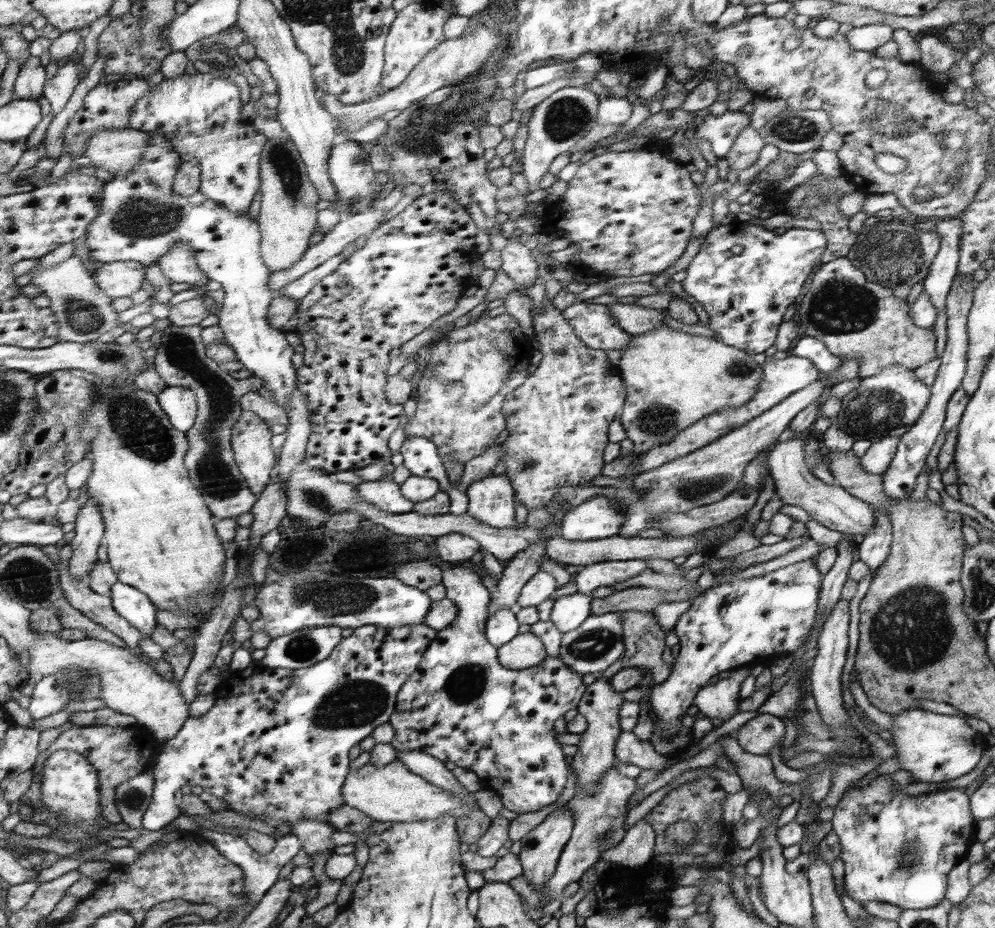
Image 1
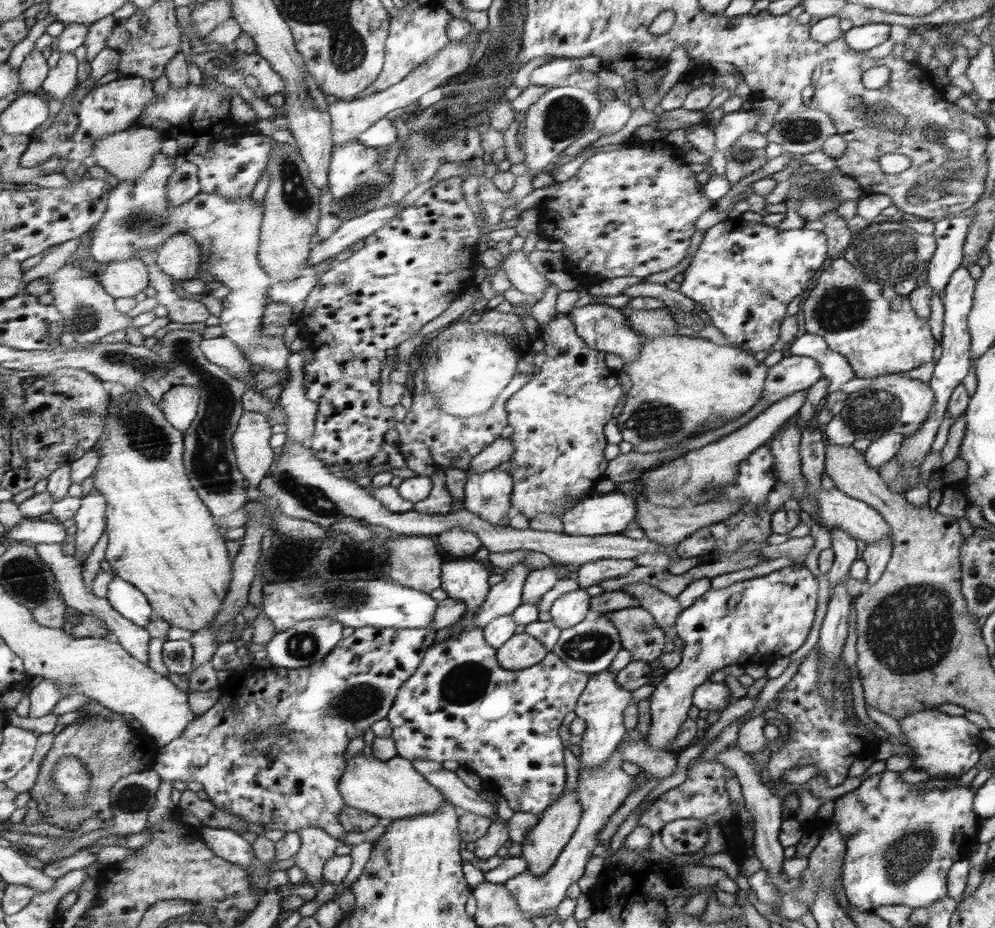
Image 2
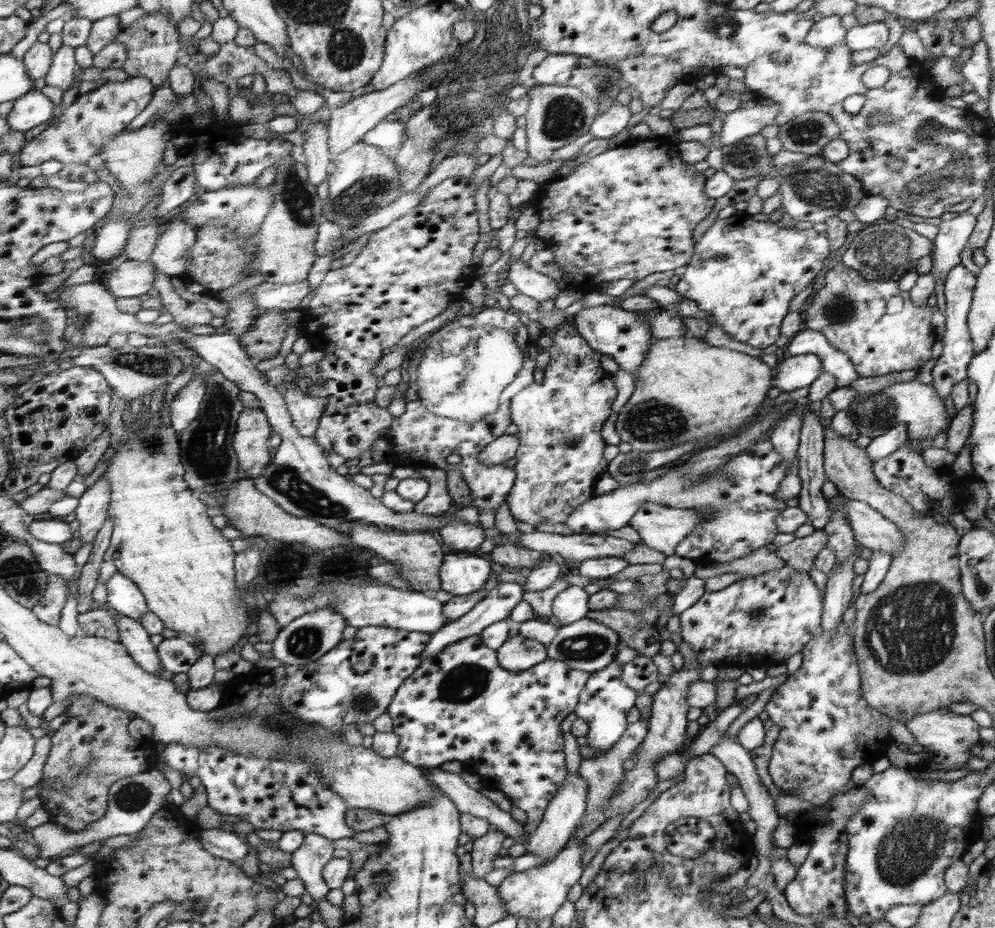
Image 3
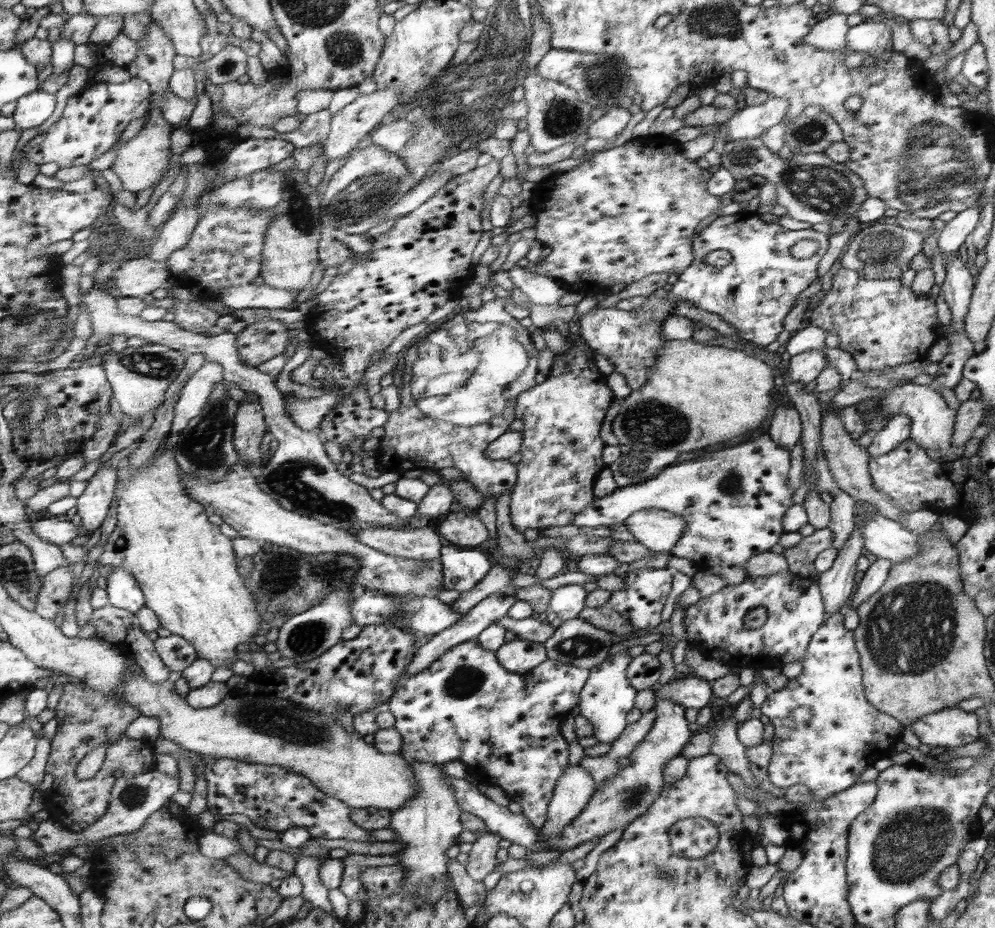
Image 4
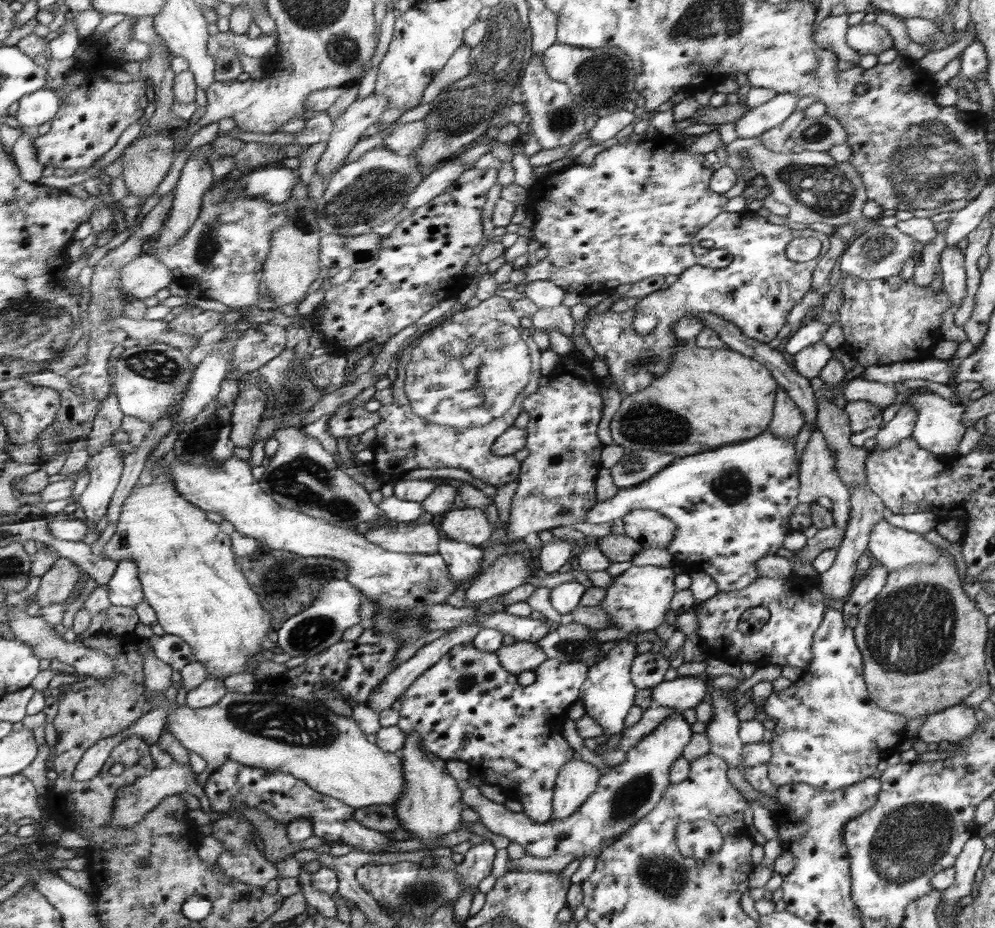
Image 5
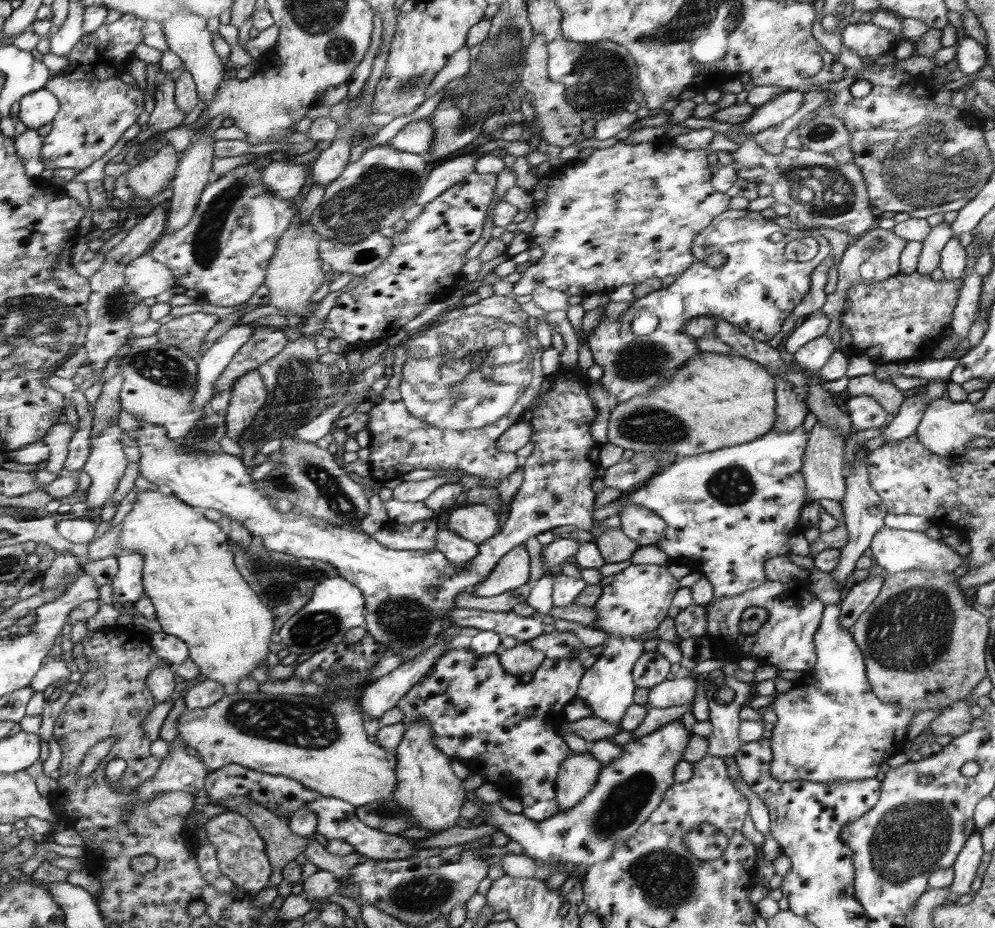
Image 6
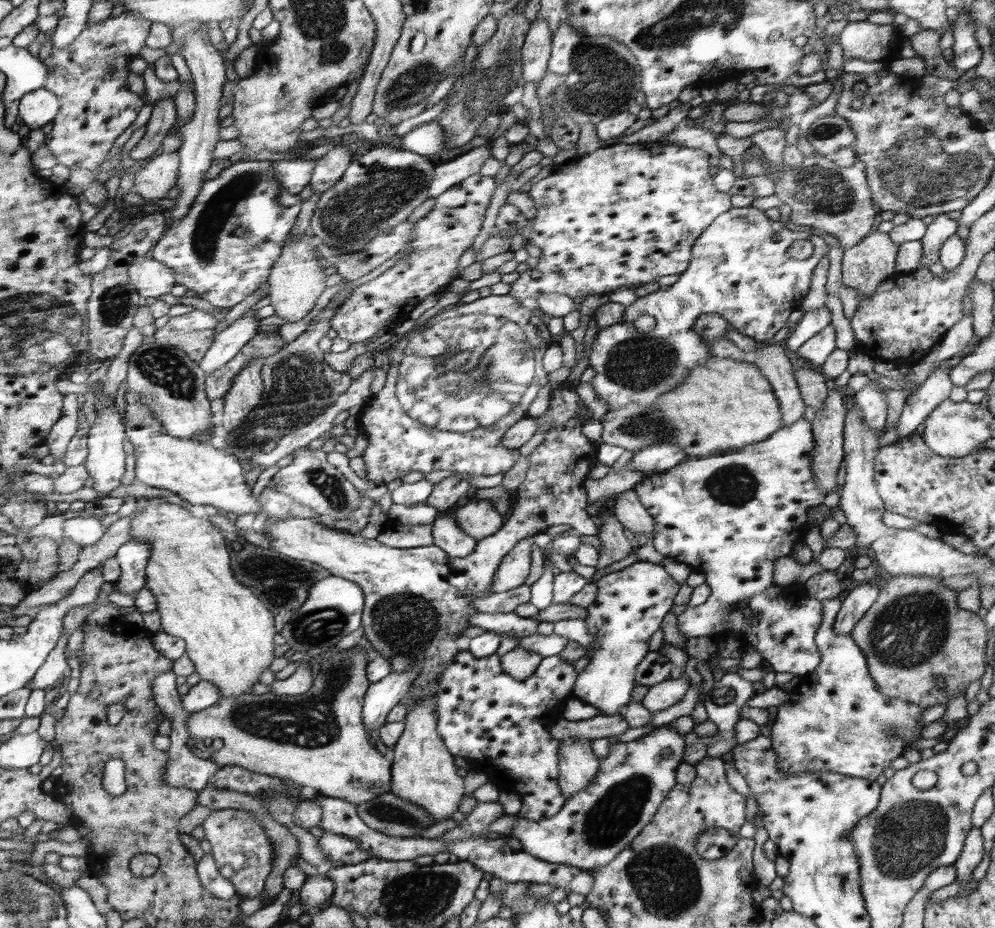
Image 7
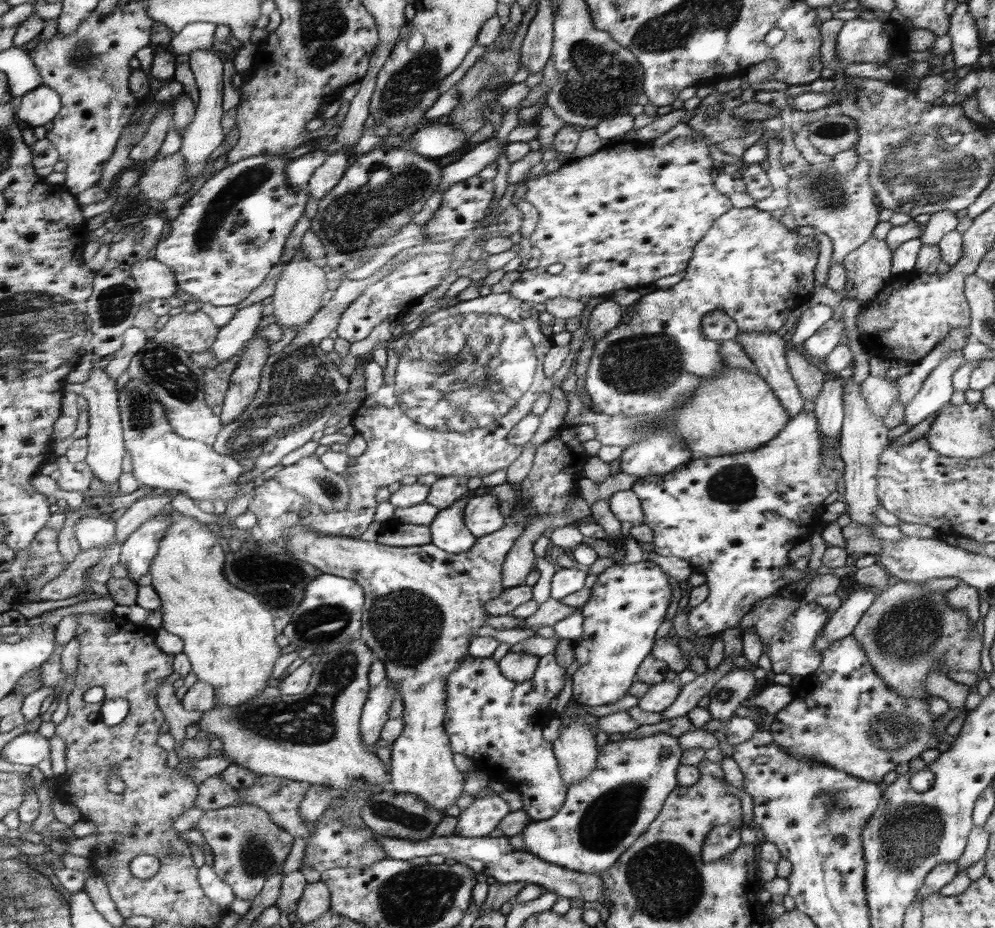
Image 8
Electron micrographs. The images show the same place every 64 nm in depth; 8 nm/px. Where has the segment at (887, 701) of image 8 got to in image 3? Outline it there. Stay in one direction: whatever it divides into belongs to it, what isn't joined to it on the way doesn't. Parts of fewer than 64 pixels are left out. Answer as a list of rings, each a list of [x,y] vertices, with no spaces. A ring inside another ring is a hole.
[[[842,622],[831,635],[819,630],[802,650],[803,661],[800,669],[789,676],[786,682],[770,696],[764,711],[769,719],[780,727],[778,739],[774,742],[771,757],[771,779],[783,791],[796,790],[798,796],[813,806],[822,807],[838,790],[850,782],[854,768],[861,764],[872,765],[876,760],[887,757],[887,749],[893,743],[890,735],[892,720],[867,704],[860,696],[862,670],[855,655],[853,638],[848,635],[847,626]]]

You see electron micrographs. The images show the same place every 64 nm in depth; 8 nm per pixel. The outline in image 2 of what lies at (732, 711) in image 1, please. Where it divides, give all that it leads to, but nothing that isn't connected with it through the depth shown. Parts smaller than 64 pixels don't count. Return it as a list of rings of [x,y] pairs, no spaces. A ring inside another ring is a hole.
[[[708,680],[695,690],[692,705],[700,709],[702,714],[713,718],[724,712],[732,702],[732,692],[726,682]]]

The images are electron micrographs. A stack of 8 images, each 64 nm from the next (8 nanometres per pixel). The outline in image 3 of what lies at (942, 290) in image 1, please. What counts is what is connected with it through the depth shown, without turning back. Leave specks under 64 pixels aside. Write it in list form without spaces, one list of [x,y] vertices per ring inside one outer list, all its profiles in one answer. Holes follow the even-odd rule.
[[[961,214],[950,220],[942,220],[933,240],[932,276],[934,282],[944,280],[952,268],[961,264],[960,255],[968,247],[969,239],[977,224],[977,216]]]

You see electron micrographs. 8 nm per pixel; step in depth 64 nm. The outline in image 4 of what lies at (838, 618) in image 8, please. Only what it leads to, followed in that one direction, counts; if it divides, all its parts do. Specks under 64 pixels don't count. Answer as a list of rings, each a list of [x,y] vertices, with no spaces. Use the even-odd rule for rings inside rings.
[[[872,558],[872,563],[868,570],[863,572],[863,577],[858,583],[858,588],[855,588],[854,598],[848,608],[856,610],[859,604],[871,598],[876,594],[884,583],[887,582],[888,575],[890,574],[892,564],[889,560],[882,558]]]

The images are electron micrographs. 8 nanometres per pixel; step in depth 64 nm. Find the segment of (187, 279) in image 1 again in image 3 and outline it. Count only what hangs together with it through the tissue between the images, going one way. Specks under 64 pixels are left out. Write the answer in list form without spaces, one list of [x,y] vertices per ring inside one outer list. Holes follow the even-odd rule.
[[[170,222],[156,240],[156,248],[150,261],[157,270],[170,278],[184,276],[188,272],[190,250],[196,242],[196,226],[190,222]]]

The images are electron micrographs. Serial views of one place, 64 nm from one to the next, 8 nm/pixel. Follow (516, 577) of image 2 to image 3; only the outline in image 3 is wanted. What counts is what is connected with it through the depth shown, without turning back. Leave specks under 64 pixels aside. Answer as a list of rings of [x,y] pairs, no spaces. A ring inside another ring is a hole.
[[[501,582],[496,588],[493,588],[469,613],[460,618],[447,623],[438,632],[432,633],[431,640],[426,644],[426,650],[422,654],[421,663],[430,656],[436,656],[442,652],[449,644],[454,644],[459,640],[467,639],[469,636],[480,634],[484,629],[495,622],[507,619],[515,606],[523,602],[524,587],[515,582]]]

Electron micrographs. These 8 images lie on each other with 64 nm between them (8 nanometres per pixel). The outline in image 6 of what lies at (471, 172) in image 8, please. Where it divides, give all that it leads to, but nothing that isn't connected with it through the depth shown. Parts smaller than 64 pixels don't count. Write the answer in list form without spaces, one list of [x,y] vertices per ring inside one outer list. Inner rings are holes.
[[[471,152],[436,163],[421,188],[420,196],[416,197],[416,205],[429,204],[458,181],[466,178],[470,172],[474,172],[477,159],[477,154]]]

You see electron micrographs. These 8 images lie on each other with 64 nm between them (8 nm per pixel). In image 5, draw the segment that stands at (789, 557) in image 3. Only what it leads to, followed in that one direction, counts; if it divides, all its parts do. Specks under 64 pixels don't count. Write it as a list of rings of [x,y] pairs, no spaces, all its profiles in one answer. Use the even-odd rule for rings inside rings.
[[[836,525],[828,528],[818,529],[818,532],[808,538],[807,542],[799,552],[794,552],[796,558],[793,567],[794,573],[804,577],[818,576],[817,570],[811,565],[811,562],[822,552],[828,549],[836,549],[844,538],[844,529]]]

